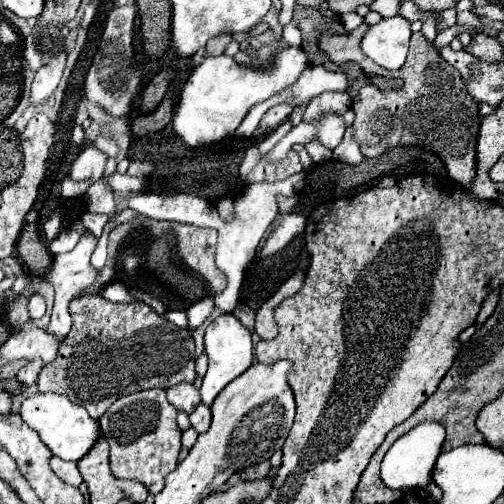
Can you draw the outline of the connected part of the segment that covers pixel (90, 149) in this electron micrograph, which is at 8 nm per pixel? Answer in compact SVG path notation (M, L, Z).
M86 145L84 151L72 163L70 177L74 181L84 181L84 179L98 181L102 177L102 173L104 173L106 159L108 159L108 155L102 153L96 145Z

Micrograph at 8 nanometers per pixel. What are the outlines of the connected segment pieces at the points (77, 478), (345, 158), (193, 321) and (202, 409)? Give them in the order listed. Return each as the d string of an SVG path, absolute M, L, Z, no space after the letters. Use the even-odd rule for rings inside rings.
M52 457L52 459L50 459L50 467L52 467L52 471L54 471L62 481L66 481L66 483L70 483L70 485L74 485L74 487L78 487L78 485L82 483L82 475L80 475L76 463L70 463L70 461L62 461L62 459L58 459L58 457Z
M349 126L341 143L333 150L333 159L350 165L360 165L364 161L358 141L354 137L353 126Z
M209 297L199 300L192 304L190 308L186 310L188 317L188 328L195 329L200 326L207 318L212 315L214 310L214 301Z
M200 403L198 407L196 407L196 411L190 415L190 423L192 423L192 427L198 431L198 433L204 433L208 427L210 427L210 407L208 405L204 405L204 403Z

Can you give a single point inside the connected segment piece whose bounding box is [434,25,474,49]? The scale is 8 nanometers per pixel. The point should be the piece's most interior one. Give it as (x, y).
(446, 36)

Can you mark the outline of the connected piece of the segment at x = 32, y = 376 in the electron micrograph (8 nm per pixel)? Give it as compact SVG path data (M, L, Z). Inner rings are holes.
M34 359L34 361L30 361L24 369L20 369L20 371L18 371L16 379L18 379L22 385L30 387L30 385L34 385L34 383L36 383L40 369L42 369L42 361L40 361L40 359Z

